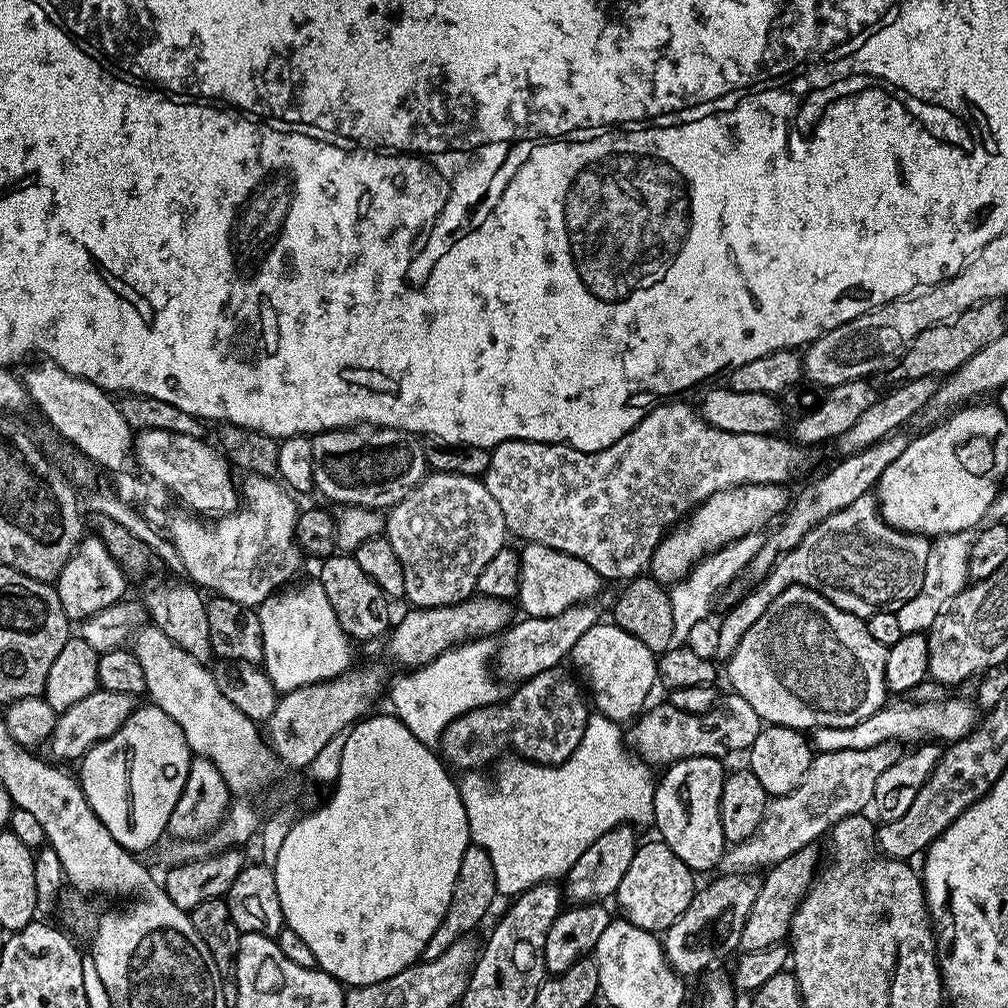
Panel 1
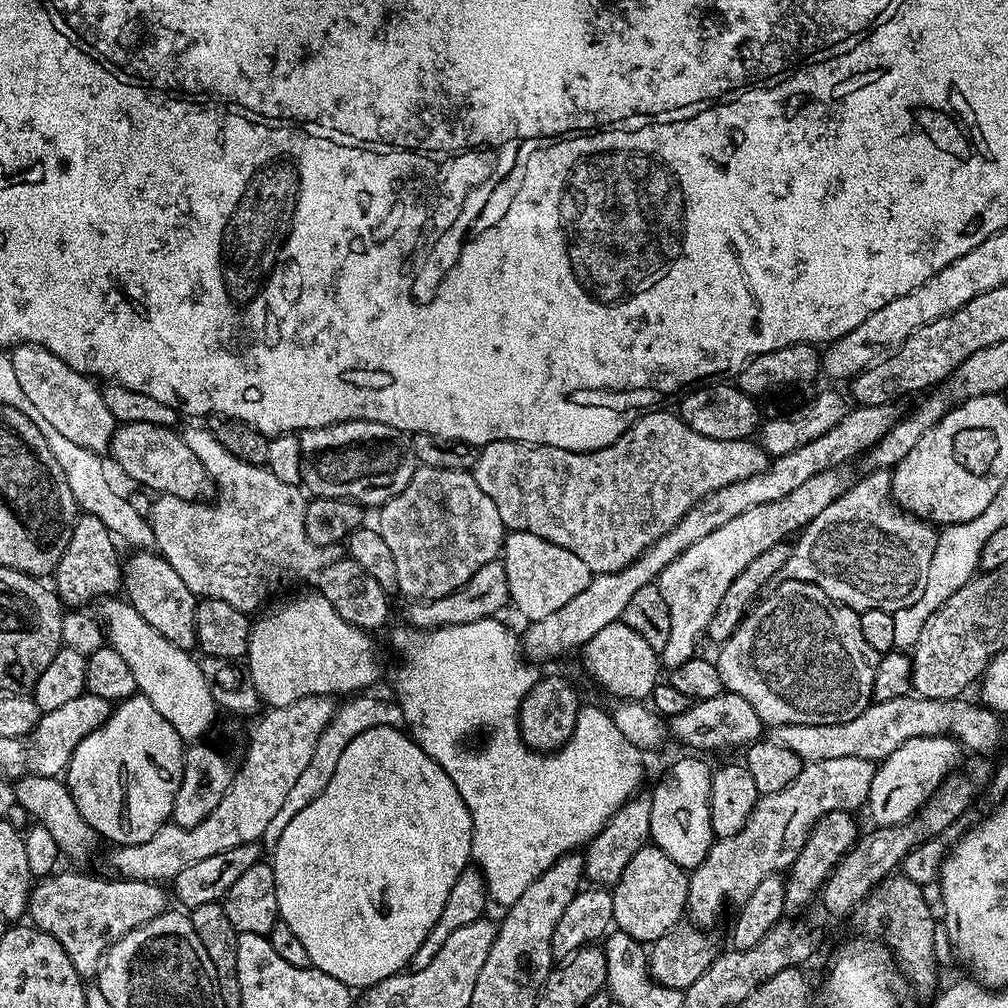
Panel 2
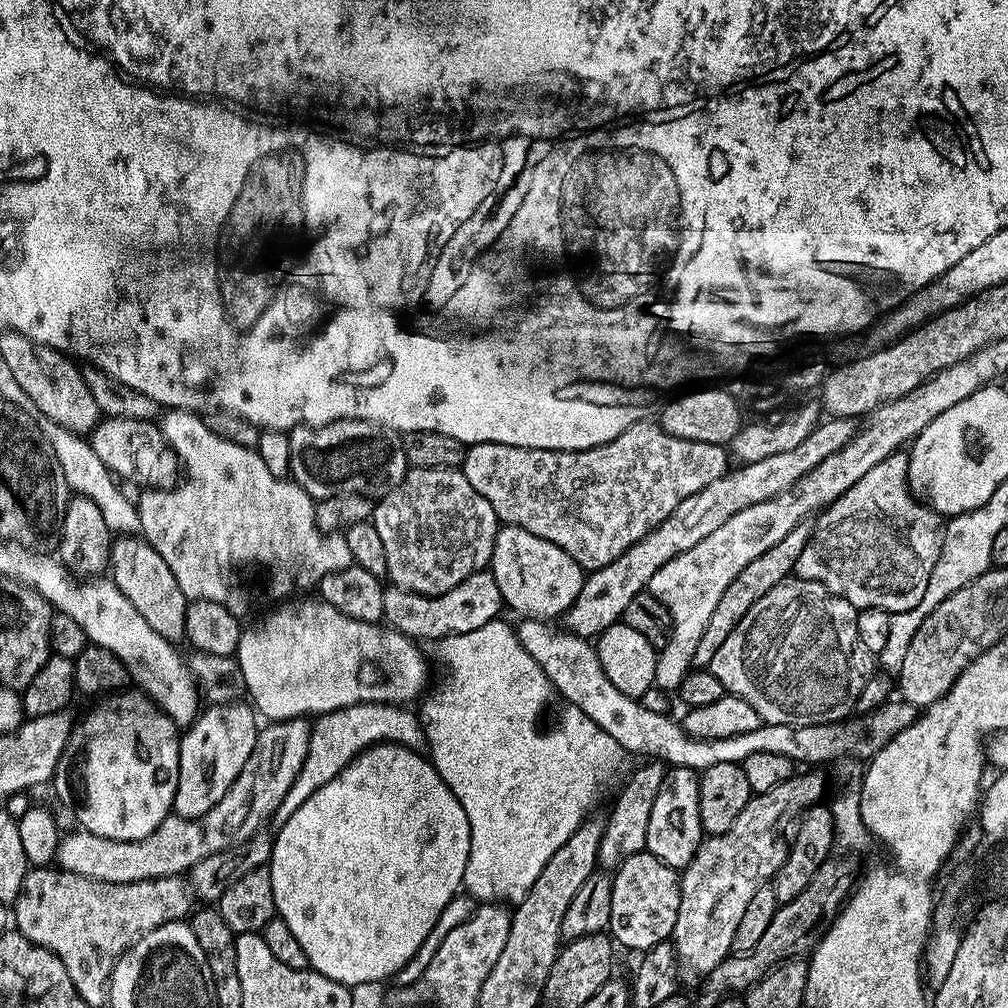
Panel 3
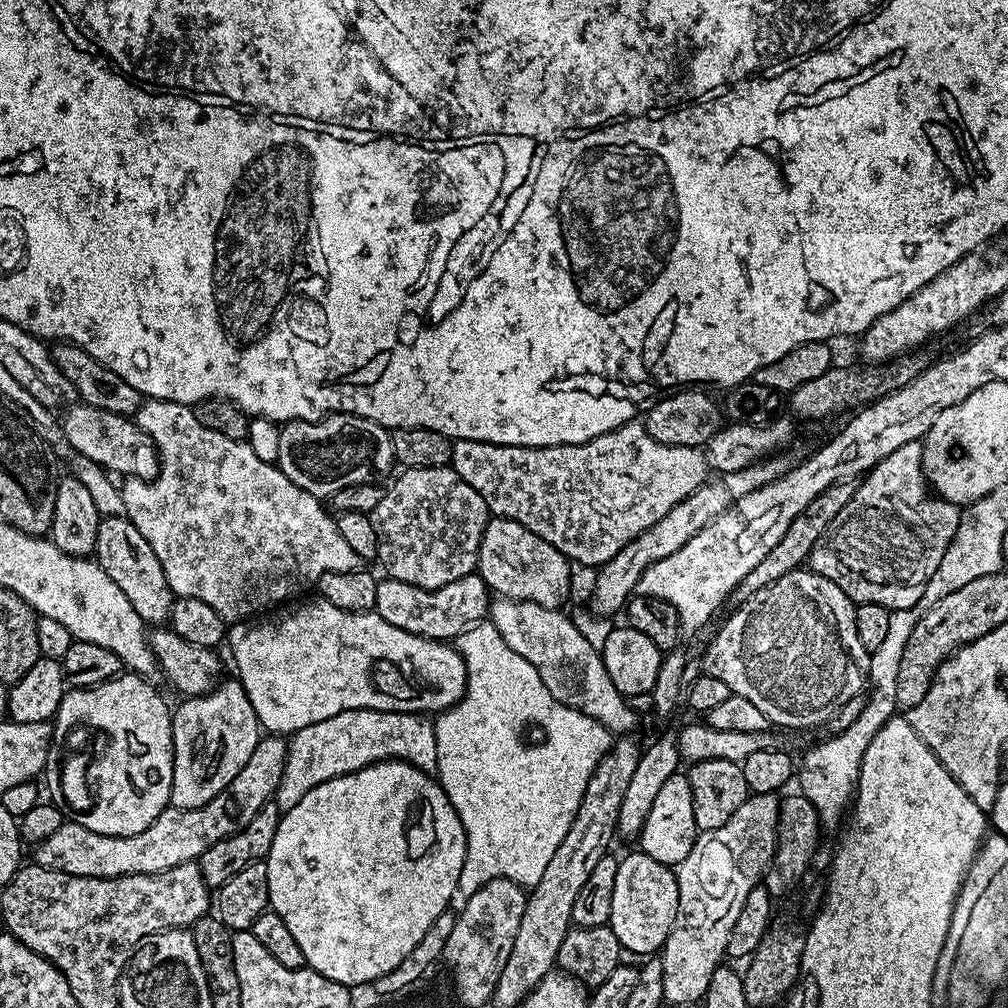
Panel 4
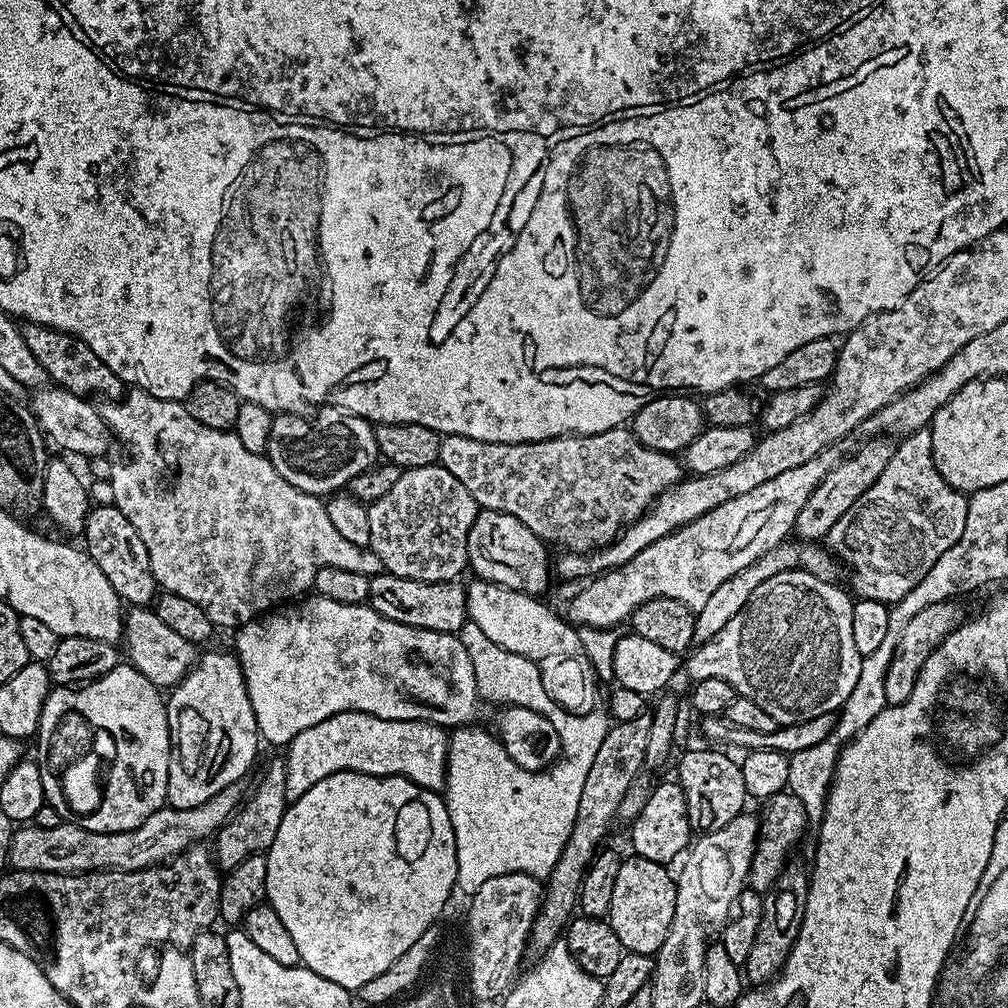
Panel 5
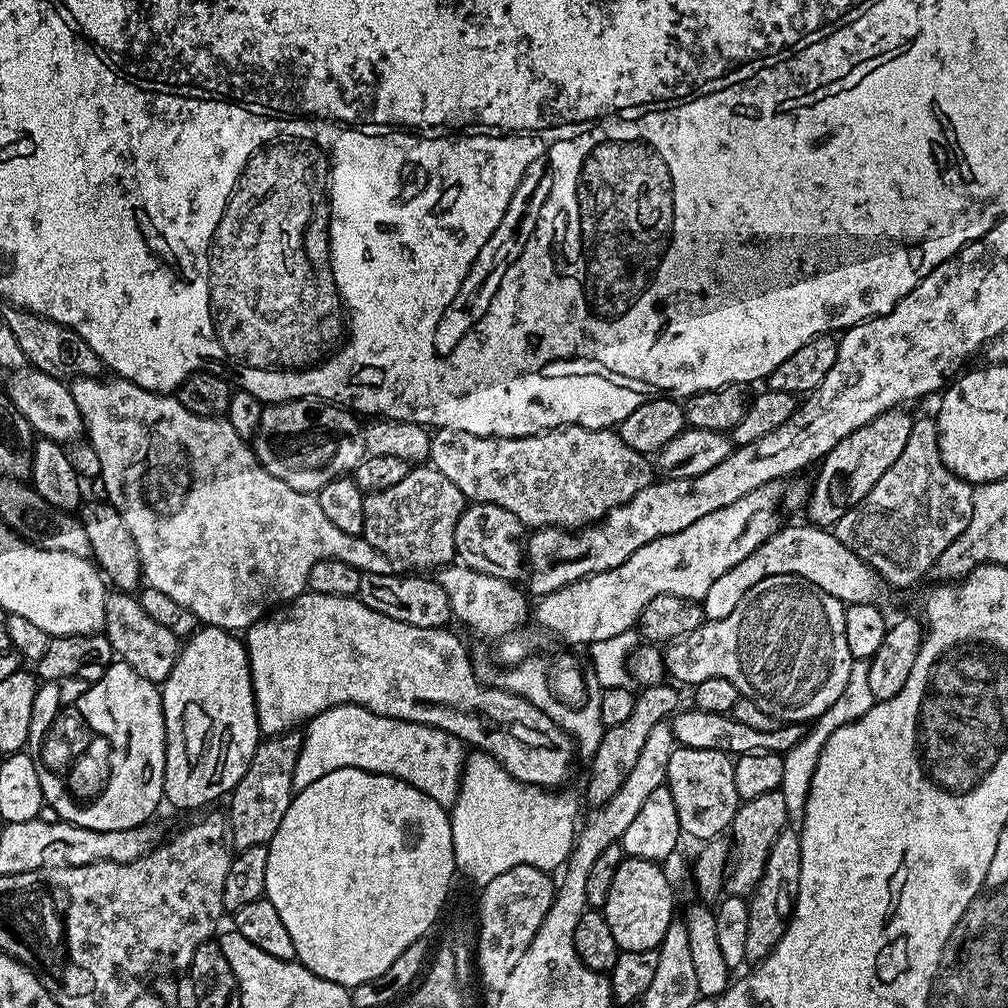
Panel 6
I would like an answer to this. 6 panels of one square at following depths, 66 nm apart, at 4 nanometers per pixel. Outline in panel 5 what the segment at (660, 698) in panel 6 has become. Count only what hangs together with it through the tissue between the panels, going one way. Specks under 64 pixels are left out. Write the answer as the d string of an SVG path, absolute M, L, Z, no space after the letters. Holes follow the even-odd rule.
M643 714L629 721L613 723L606 738L602 738L602 746L594 758L594 766L590 766L586 782L582 786L574 830L570 830L570 838L566 838L566 846L562 846L562 854L543 885L540 909L528 935L529 953L543 954L550 946L554 946L554 942L561 939L562 933L567 929L570 917L577 911L582 878L603 845L600 843L603 842L604 835L611 830L612 823L617 823L620 803L622 798L626 798L626 790L630 790L636 777L645 771L646 737L650 735L651 721L651 715Z

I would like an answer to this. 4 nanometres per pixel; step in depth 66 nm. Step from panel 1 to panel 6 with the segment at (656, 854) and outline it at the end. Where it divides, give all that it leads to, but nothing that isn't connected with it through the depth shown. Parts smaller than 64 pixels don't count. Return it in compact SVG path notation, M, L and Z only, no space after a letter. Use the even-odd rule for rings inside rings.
M626 858L614 874L614 882L610 882L610 894L602 911L610 926L610 934L614 934L614 942L620 944L621 952L650 950L659 945L666 934L670 923L668 911L672 908L668 889L672 884L660 868L659 863L650 860Z

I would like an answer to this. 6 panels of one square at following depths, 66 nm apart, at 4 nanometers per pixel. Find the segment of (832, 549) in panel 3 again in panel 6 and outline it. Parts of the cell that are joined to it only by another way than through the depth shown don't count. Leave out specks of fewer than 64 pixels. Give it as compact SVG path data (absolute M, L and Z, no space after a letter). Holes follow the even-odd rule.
M931 415L913 419L910 438L906 442L906 450L894 461L894 466L874 482L874 490L858 502L834 526L836 537L852 552L861 556L876 571L885 585L893 584L896 588L908 588L915 580L926 577L932 571L932 564L970 526L972 513L973 485L967 480L958 478L942 462L942 454L938 450L938 430L936 421Z

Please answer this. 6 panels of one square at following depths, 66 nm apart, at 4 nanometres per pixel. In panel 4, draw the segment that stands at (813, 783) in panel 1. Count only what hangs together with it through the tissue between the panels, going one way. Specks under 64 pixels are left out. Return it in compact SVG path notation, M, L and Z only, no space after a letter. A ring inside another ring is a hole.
M757 792L749 795L747 800L742 802L742 806L738 806L738 810L734 810L734 814L730 814L723 826L718 826L718 830L706 830L697 835L694 846L690 850L690 854L686 854L686 858L675 869L676 873L676 917L674 918L674 926L668 928L668 937L662 945L662 951L659 953L658 959L662 962L662 990L664 991L664 1004L692 1004L703 1001L706 994L706 986L710 986L710 974L714 974L714 970L725 959L726 942L730 942L730 930L734 930L734 922L738 922L738 914L742 914L742 905L746 903L746 898L750 894L750 890L754 890L763 881L764 874L768 870L768 864L772 860L772 856L776 853L775 838L780 827L780 801L781 797L775 792Z

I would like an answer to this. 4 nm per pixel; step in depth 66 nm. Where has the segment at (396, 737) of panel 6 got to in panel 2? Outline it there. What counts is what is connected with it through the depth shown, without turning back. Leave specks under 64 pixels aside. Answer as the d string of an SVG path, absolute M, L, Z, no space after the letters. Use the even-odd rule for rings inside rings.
M356 694L351 698L345 699L344 705L337 707L332 713L332 721L322 730L322 738L318 738L318 746L314 746L314 755L310 757L310 762L302 774L298 774L298 779L294 781L294 786L290 794L286 794L282 806L278 809L278 814L270 818L270 823L266 825L262 837L262 844L265 849L271 850L276 847L278 838L282 838L282 830L290 823L290 818L298 814L298 810L306 810L322 790L326 790L326 785L330 783L330 778L334 778L334 766L338 766L338 758L342 758L342 750L362 734L362 730L370 730L374 726L390 726L400 728L404 724L404 715L399 703L395 699L383 700L380 696L368 696L372 694ZM348 700L348 701L347 701Z

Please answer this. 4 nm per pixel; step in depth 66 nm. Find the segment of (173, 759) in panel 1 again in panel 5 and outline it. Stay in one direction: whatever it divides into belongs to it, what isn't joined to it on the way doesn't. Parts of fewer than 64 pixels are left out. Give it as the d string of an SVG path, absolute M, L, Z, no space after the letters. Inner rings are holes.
M121 662L105 676L98 676L80 686L80 696L72 697L68 686L53 687L42 708L40 724L46 730L56 721L56 716L73 703L80 712L88 712L96 724L112 728L112 732L116 732L116 740L120 740L120 761L116 764L108 800L102 801L104 808L100 808L96 816L84 820L84 828L95 832L121 832L142 826L150 814L165 807L168 798L172 743L168 733L166 700L161 689L156 688L146 674L127 662Z

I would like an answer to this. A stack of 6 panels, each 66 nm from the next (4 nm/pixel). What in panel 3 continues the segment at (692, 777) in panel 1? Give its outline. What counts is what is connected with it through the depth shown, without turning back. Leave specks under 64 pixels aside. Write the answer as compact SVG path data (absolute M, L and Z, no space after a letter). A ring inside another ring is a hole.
M669 767L662 778L662 786L659 787L658 796L654 798L654 808L650 813L649 830L646 833L647 855L666 862L666 866L683 870L694 858L696 851L700 849L701 840L705 839L704 827L700 824L700 811L698 810L698 790L700 789L700 777L693 768Z

